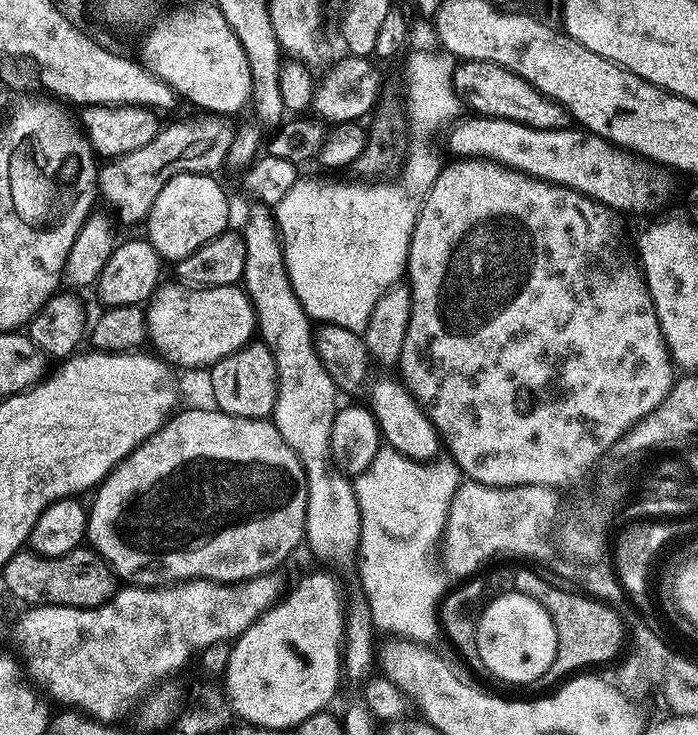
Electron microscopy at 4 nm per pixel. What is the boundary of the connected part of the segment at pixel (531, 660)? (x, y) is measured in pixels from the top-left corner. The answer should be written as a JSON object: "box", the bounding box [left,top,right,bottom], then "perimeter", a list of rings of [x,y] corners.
{"box":[475,590,556,684],"perimeter":[[[509,590],[505,596],[489,599],[484,606],[484,612],[476,622],[475,655],[480,655],[480,660],[500,680],[508,684],[532,684],[535,680],[543,678],[547,672],[553,671],[556,663],[556,631],[554,622],[548,611],[534,598],[523,596],[521,592]]]}

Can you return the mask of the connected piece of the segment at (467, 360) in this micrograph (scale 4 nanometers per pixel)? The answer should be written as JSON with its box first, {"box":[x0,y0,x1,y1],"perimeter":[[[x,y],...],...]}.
{"box":[398,158,674,488],"perimeter":[[[456,158],[451,161],[453,164],[445,163],[440,169],[434,186],[428,192],[427,198],[420,211],[418,222],[414,226],[414,234],[408,251],[408,267],[406,269],[406,280],[412,290],[412,309],[410,310],[410,322],[406,326],[406,342],[402,342],[402,354],[398,365],[398,372],[401,372],[402,383],[409,392],[416,398],[417,404],[427,412],[432,424],[436,427],[437,433],[442,441],[447,455],[455,460],[457,468],[468,480],[477,480],[480,484],[490,484],[495,488],[516,488],[519,484],[525,483],[524,468],[532,464],[531,479],[535,483],[545,486],[557,486],[556,484],[568,484],[576,480],[612,443],[624,436],[626,430],[636,423],[641,417],[660,407],[660,403],[666,398],[666,394],[674,383],[672,368],[674,361],[664,343],[664,335],[660,329],[660,319],[656,313],[656,307],[652,301],[652,291],[648,288],[648,281],[644,279],[641,261],[638,259],[638,252],[632,249],[628,236],[624,233],[624,224],[620,221],[621,213],[615,208],[609,208],[607,204],[599,200],[592,200],[589,196],[577,192],[573,188],[564,187],[561,184],[552,184],[549,180],[540,180],[537,176],[528,176],[517,168],[509,168],[506,164],[497,163],[494,160],[485,158]]]}

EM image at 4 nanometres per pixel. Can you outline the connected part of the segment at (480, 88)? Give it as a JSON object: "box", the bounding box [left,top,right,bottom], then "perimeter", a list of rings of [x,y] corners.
{"box":[454,60,565,128],"perimeter":[[[469,60],[461,64],[461,68],[455,69],[454,84],[457,89],[462,90],[473,113],[499,116],[501,120],[516,120],[520,124],[530,125],[531,128],[559,128],[565,123],[564,109],[549,100],[530,82],[522,79],[517,72],[485,60]]]}

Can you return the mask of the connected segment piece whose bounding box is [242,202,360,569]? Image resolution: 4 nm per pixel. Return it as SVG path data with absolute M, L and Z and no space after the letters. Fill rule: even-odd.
M261 202L254 203L248 212L248 221L242 229L242 237L245 242L245 262L242 277L242 287L252 301L252 309L256 312L256 326L258 336L263 343L268 345L272 357L276 363L276 404L272 408L270 417L276 425L278 434L282 434L285 442L294 450L296 457L300 459L300 465L304 467L306 474L306 486L308 497L306 498L306 518L304 519L304 540L306 548L313 552L318 559L329 569L344 568L348 563L355 561L360 546L360 507L353 481L345 473L336 467L330 450L330 434L332 423L338 411L336 395L338 389L336 383L330 378L330 374L322 366L322 362L316 353L316 347L312 341L314 326L310 317L305 312L302 302L294 294L288 272L284 268L284 262L279 251L272 252L272 240L274 244L274 212L271 207ZM308 460L324 460L324 464L308 464Z

